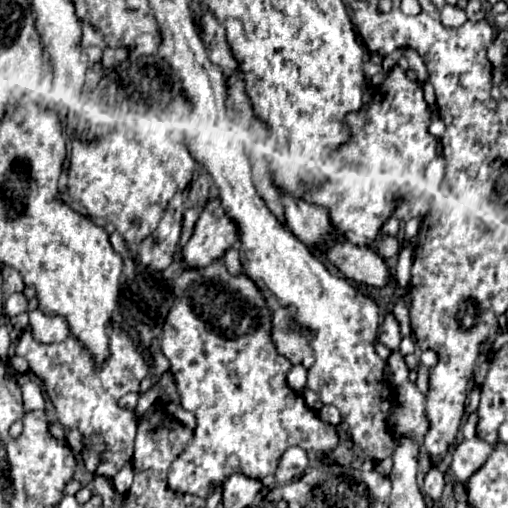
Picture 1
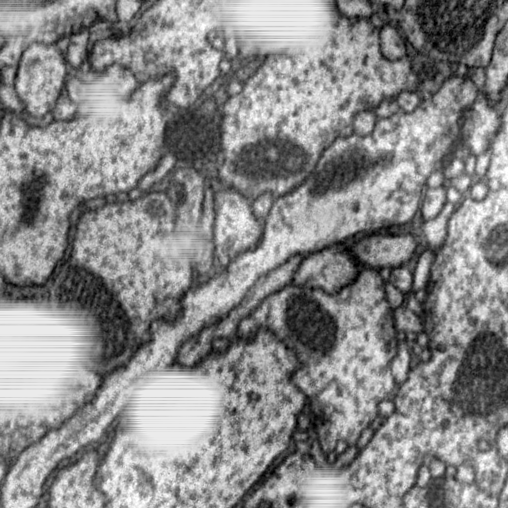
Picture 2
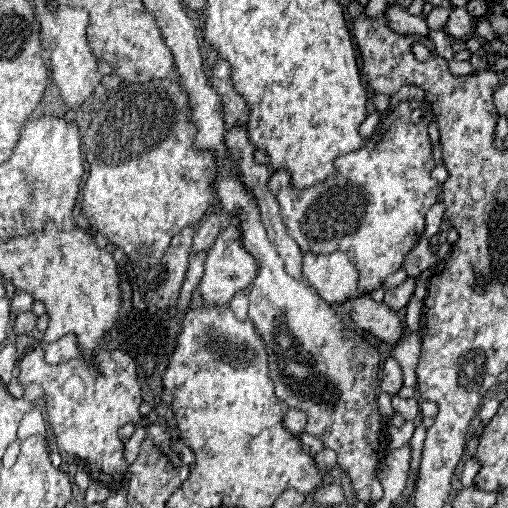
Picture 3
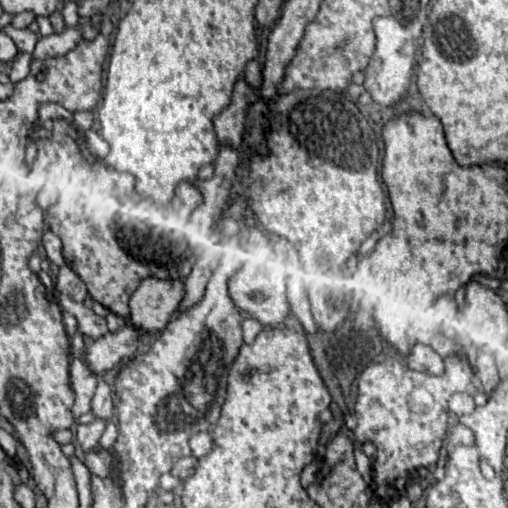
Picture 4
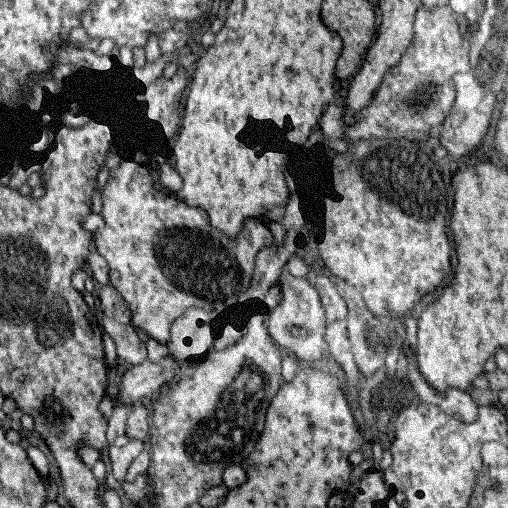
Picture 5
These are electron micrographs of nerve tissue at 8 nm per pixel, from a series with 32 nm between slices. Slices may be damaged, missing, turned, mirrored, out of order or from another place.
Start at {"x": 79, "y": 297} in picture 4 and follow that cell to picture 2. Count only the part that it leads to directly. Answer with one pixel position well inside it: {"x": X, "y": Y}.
{"x": 405, "y": 320}

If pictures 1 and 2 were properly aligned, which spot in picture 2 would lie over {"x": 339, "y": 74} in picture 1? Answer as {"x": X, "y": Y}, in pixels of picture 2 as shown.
{"x": 274, "y": 419}

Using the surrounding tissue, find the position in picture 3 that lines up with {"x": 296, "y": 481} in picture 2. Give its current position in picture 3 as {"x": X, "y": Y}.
{"x": 389, "y": 68}

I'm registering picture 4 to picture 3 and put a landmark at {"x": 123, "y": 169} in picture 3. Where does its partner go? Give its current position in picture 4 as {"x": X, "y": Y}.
{"x": 343, "y": 178}

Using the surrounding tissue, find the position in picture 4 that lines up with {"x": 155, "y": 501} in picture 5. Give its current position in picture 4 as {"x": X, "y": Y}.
{"x": 125, "y": 476}

